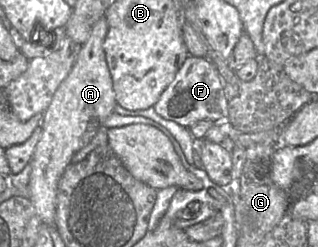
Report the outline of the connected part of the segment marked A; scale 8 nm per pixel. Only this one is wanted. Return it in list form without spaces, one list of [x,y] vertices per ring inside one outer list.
[[[103,16],[95,23],[89,38],[81,46],[71,71],[54,93],[41,121],[42,134],[30,160],[31,173],[27,187],[29,189],[29,200],[33,204],[42,223],[47,226],[55,226],[57,187],[64,170],[71,163],[73,155],[91,141],[104,120],[114,111],[116,104],[115,93],[103,49],[103,42],[107,31],[107,20]]]

